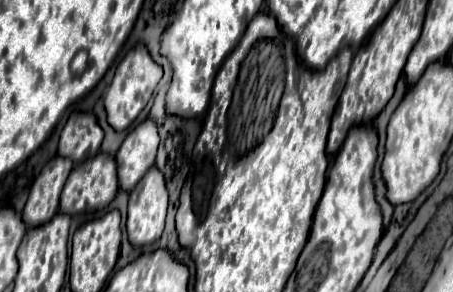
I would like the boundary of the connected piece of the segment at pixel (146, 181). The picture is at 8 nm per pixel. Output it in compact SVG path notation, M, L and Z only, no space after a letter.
M157 167L141 179L141 185L129 195L127 235L133 247L143 247L159 241L165 229L169 195L165 179Z

